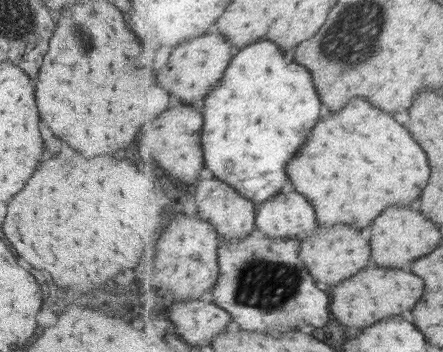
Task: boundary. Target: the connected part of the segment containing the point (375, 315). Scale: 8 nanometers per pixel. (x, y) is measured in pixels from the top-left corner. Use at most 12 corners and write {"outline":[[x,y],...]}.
{"outline":[[373,263],[334,289],[332,312],[366,330],[414,310],[426,280]]}

